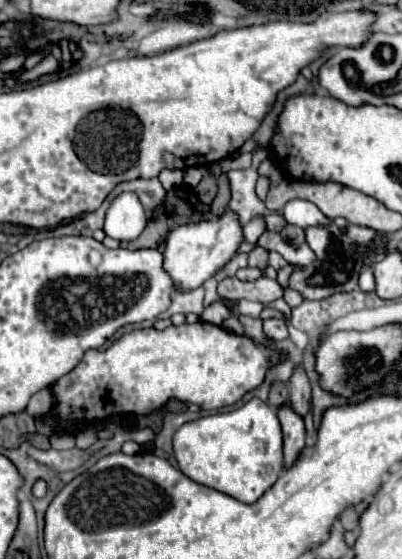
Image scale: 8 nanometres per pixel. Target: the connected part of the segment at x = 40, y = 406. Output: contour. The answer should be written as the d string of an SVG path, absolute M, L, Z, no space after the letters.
M45 387L45 389L37 391L37 393L31 397L31 401L29 401L29 413L31 413L31 415L37 413L37 417L39 417L39 415L47 413L53 405L55 405L53 391L51 391L51 387Z

